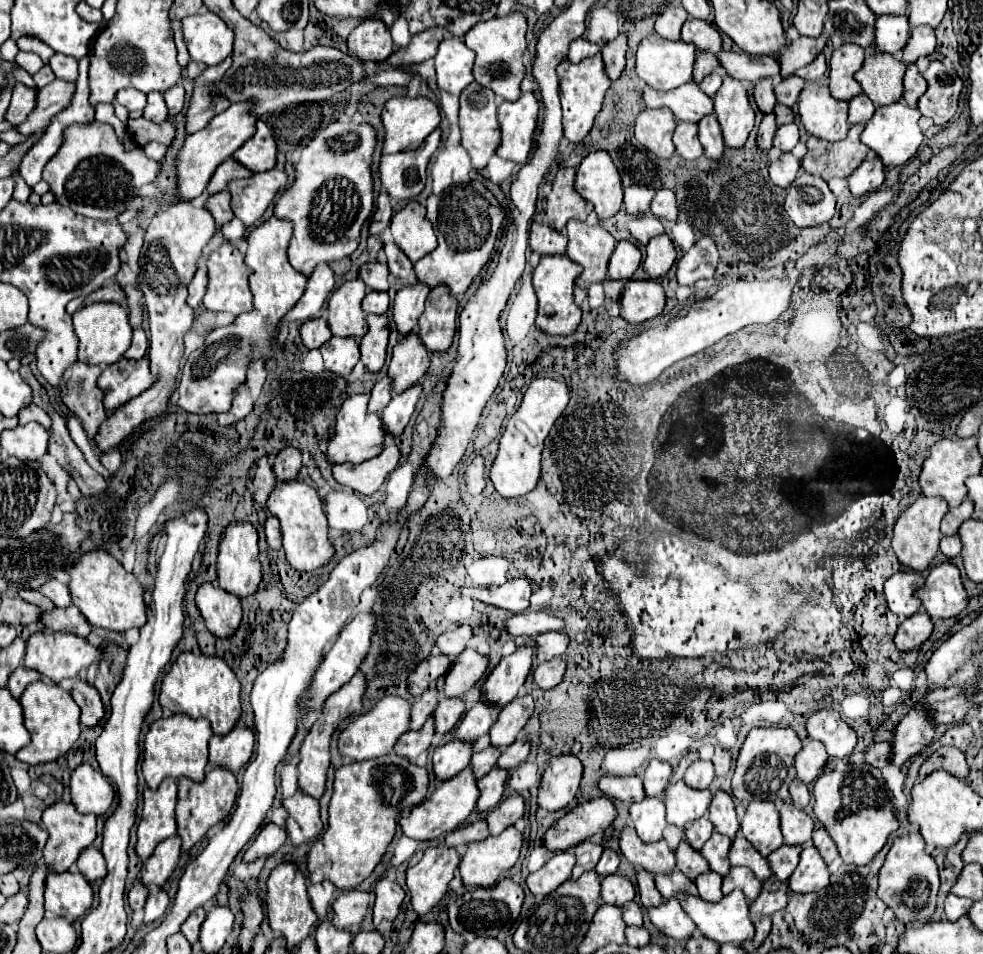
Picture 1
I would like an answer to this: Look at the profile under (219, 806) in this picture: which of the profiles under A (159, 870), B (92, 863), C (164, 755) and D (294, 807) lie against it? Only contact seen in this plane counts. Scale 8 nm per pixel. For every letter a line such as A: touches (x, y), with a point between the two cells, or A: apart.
A: touches (180, 841)
B: apart
C: touches (194, 780)
D: apart

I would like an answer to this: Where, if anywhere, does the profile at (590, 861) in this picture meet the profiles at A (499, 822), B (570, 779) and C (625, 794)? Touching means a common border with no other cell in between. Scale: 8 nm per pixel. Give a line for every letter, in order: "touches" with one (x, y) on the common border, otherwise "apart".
A: apart
B: apart
C: apart

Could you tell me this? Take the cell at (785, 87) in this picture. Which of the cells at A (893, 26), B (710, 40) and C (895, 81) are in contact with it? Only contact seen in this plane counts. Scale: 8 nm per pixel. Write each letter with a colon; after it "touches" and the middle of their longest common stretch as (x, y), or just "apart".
A: apart
B: apart
C: apart

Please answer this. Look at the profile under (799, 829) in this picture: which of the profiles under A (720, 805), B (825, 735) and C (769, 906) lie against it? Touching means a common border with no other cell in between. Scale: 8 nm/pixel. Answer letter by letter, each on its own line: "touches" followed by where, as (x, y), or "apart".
A: apart
B: apart
C: apart

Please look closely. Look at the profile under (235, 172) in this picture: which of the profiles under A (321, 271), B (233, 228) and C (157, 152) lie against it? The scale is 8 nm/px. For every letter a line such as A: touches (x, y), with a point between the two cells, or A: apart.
A: apart
B: apart
C: apart

